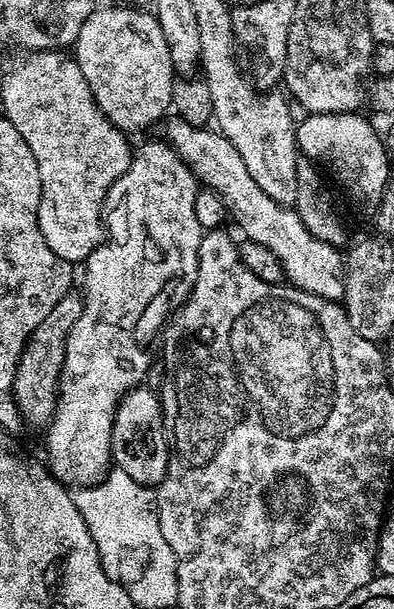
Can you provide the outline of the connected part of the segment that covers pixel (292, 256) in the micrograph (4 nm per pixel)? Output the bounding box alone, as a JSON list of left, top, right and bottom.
[164,115,346,302]

